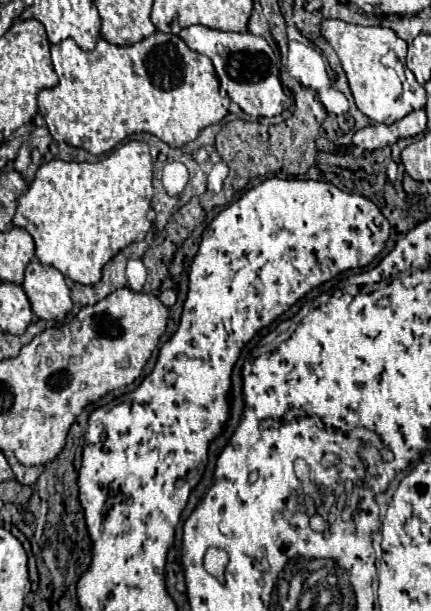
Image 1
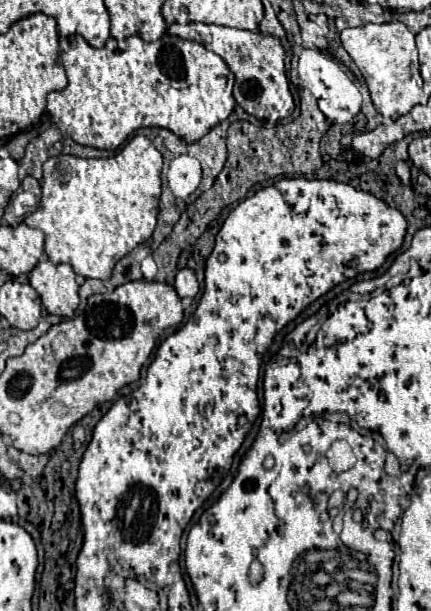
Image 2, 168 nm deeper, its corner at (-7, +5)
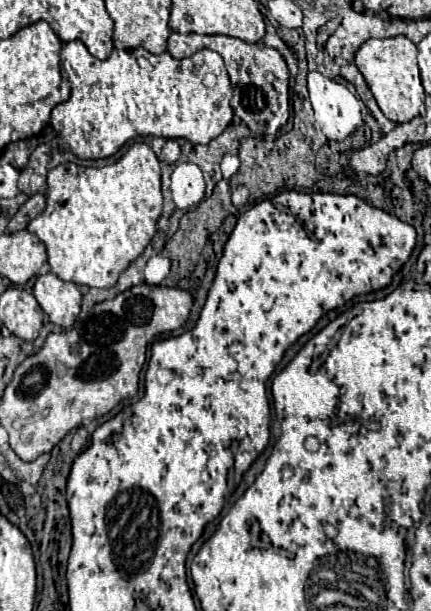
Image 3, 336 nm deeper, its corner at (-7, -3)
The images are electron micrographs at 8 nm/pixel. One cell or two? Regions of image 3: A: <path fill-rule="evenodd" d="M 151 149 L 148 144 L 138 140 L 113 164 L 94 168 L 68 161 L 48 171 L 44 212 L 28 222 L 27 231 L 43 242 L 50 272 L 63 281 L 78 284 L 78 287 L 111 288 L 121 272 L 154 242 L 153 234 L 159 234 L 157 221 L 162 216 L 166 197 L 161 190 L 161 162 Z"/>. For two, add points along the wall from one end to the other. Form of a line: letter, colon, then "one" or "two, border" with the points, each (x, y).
A: one

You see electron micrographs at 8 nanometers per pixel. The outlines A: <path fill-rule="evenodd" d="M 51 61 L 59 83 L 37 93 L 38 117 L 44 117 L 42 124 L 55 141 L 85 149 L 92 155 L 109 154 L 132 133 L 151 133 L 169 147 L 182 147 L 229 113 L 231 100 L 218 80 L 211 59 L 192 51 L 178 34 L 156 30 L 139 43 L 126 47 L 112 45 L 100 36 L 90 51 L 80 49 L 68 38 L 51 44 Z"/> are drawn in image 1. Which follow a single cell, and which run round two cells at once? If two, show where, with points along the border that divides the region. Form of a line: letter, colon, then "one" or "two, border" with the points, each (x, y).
A: one

